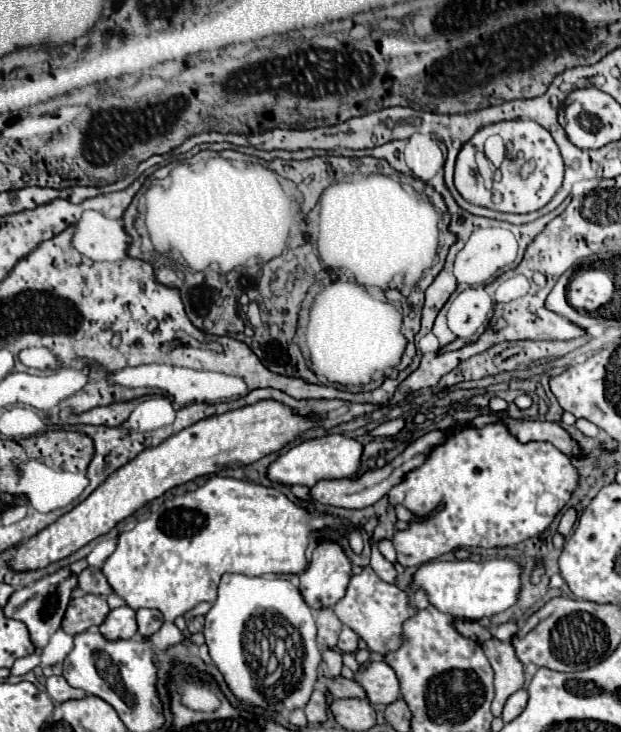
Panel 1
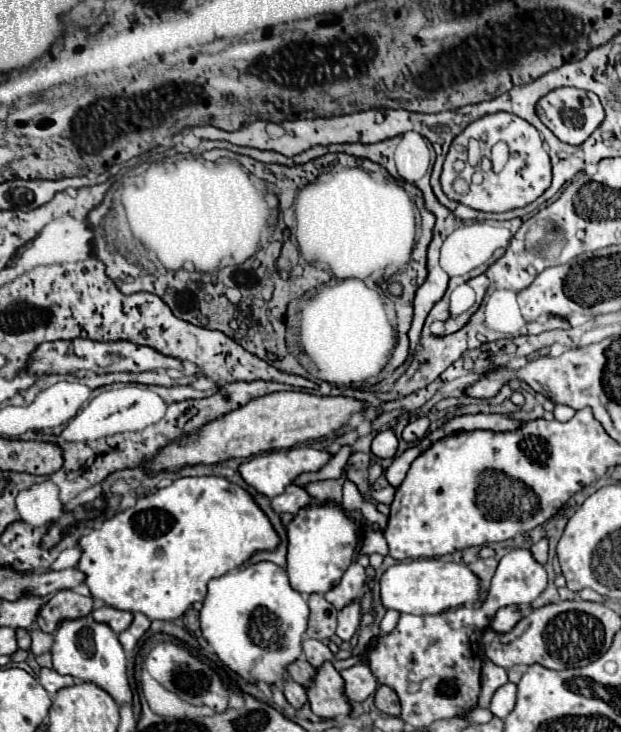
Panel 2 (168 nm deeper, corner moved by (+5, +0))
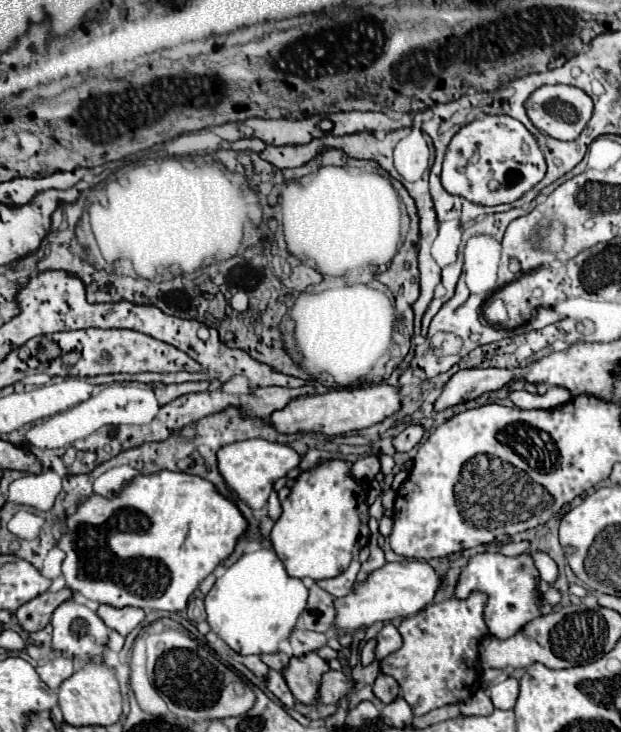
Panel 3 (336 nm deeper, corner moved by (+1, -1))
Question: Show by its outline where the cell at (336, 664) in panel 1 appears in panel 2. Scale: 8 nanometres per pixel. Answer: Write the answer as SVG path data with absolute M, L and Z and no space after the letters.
M304 639L302 641L302 651L304 651L304 655L306 655L306 659L312 667L322 665L322 661L332 661L334 659L330 649L318 639Z

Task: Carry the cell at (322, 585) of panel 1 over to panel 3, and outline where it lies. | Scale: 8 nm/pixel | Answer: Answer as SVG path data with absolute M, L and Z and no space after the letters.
M330 460L324 462L308 472L302 472L302 476L292 486L290 496L282 502L282 516L276 520L270 540L274 546L274 552L284 562L288 574L292 578L312 578L314 582L336 578L346 570L346 566L352 562L354 556L366 547L370 540L368 530L368 504L366 504L366 490L360 482L352 480L348 476L350 462L346 460Z

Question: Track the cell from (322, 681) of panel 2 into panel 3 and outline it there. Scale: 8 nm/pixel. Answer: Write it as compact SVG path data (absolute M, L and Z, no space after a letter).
M312 652L302 658L292 658L290 666L282 672L282 676L286 678L288 688L298 702L316 704L318 682L322 682L322 674L326 674L326 670L330 670L330 666L326 666L326 660Z

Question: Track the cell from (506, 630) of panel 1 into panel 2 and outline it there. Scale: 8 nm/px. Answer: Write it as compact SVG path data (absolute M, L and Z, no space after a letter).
M508 605L496 611L494 619L492 619L492 629L496 633L508 633L520 619L524 617L524 613L520 611L518 605Z

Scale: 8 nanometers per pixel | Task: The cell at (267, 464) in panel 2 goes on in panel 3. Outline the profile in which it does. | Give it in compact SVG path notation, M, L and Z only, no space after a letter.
M262 438L234 442L230 446L224 446L218 450L218 466L226 480L226 484L244 500L250 508L262 508L268 502L268 496L274 488L274 482L282 476L286 476L292 468L300 466L300 454L282 444L266 442Z

